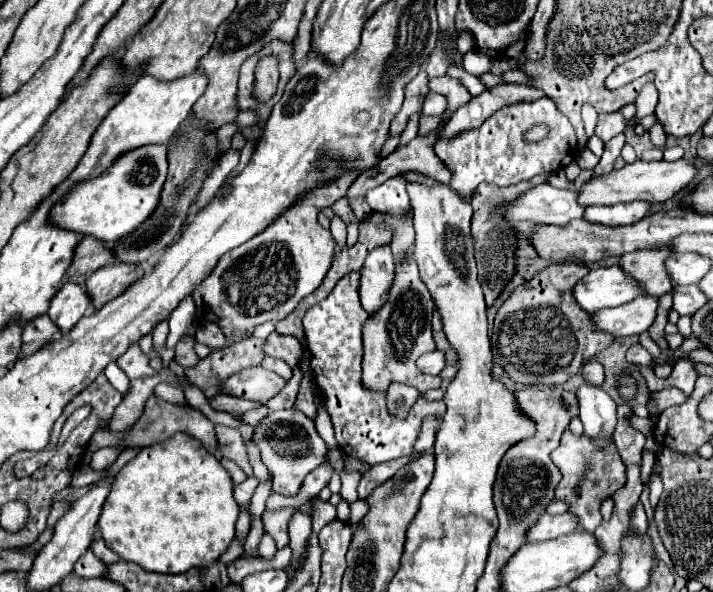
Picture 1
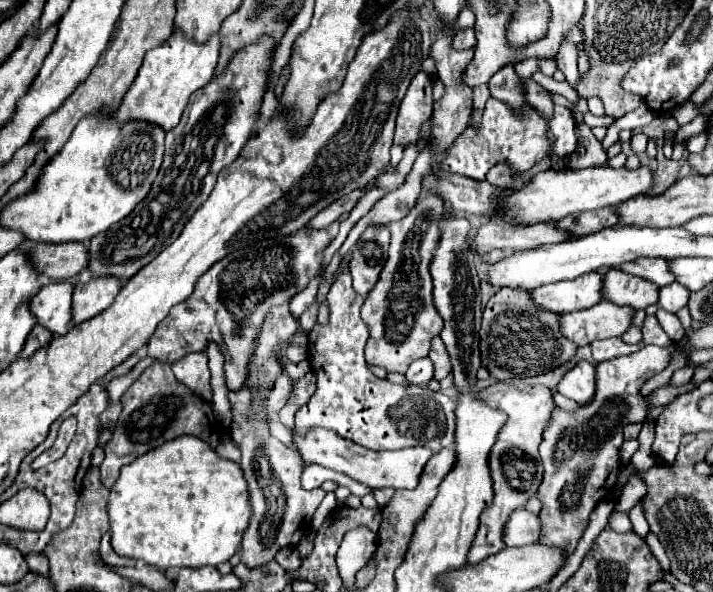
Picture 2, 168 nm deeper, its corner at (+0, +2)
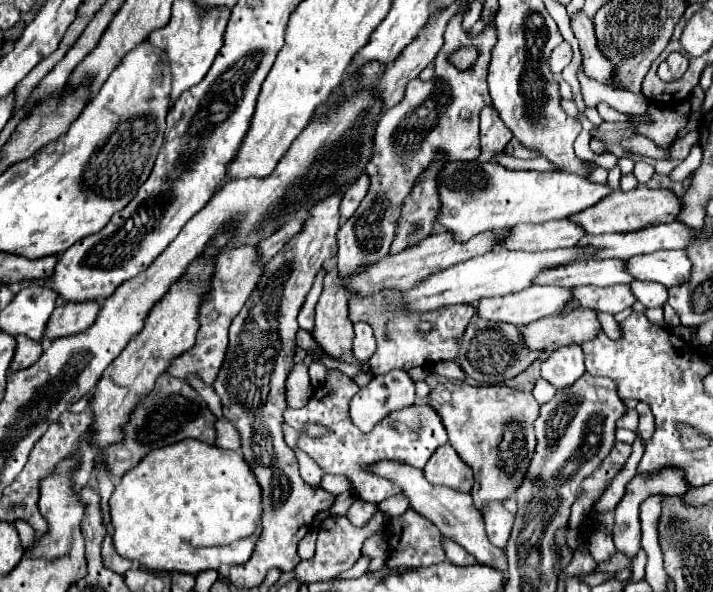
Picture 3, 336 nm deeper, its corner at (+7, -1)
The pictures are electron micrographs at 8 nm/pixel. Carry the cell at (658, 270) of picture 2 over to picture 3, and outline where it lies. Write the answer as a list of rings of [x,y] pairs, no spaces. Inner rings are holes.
[[[605,259],[605,261],[575,261],[575,265],[561,265],[559,269],[549,269],[549,273],[539,273],[535,285],[559,285],[565,289],[579,285],[607,287],[615,283],[631,283],[633,277],[625,271],[625,261]]]

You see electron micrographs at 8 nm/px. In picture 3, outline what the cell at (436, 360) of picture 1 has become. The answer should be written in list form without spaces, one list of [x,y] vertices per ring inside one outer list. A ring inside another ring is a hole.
[[[393,369],[383,375],[375,375],[359,393],[351,399],[349,415],[355,427],[371,431],[387,413],[405,409],[415,403],[413,379],[403,369]]]

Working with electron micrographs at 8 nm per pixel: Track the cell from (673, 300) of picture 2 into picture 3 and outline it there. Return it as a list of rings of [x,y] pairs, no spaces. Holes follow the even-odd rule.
[[[631,281],[631,291],[645,307],[663,307],[667,301],[667,289],[653,281]]]

